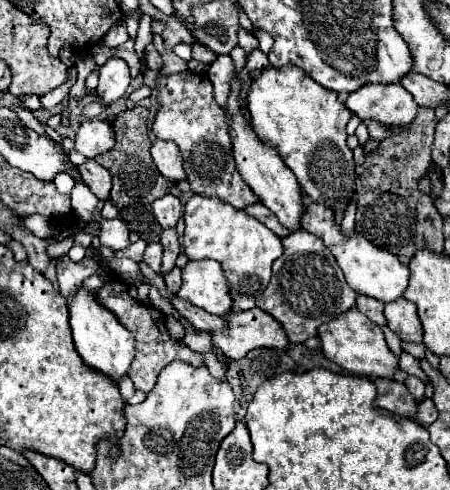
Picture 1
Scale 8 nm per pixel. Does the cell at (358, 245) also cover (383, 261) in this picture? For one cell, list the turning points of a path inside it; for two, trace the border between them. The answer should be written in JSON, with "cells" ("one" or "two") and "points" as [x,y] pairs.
{"cells":"one","points":[[370,255]]}

